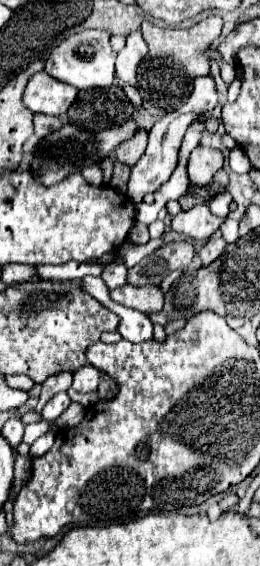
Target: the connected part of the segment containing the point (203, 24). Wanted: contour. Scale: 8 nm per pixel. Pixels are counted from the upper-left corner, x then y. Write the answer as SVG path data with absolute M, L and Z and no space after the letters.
M209 16L191 28L161 28L145 20L141 34L149 46L149 54L139 64L137 90L143 98L143 108L149 114L167 114L187 102L191 94L191 80L211 74L211 62L203 56L203 48L209 46L223 28L223 18Z

